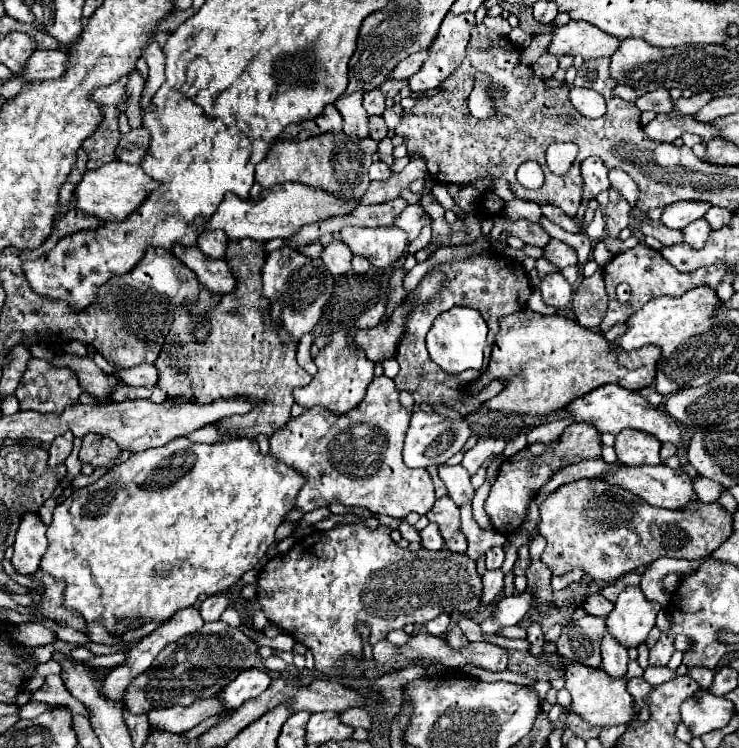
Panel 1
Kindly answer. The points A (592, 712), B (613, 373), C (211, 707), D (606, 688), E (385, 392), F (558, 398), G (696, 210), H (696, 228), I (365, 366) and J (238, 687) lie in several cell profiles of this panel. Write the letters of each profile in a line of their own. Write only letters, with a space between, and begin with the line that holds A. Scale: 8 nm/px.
A D
B F
C
E
G
H
I
J

